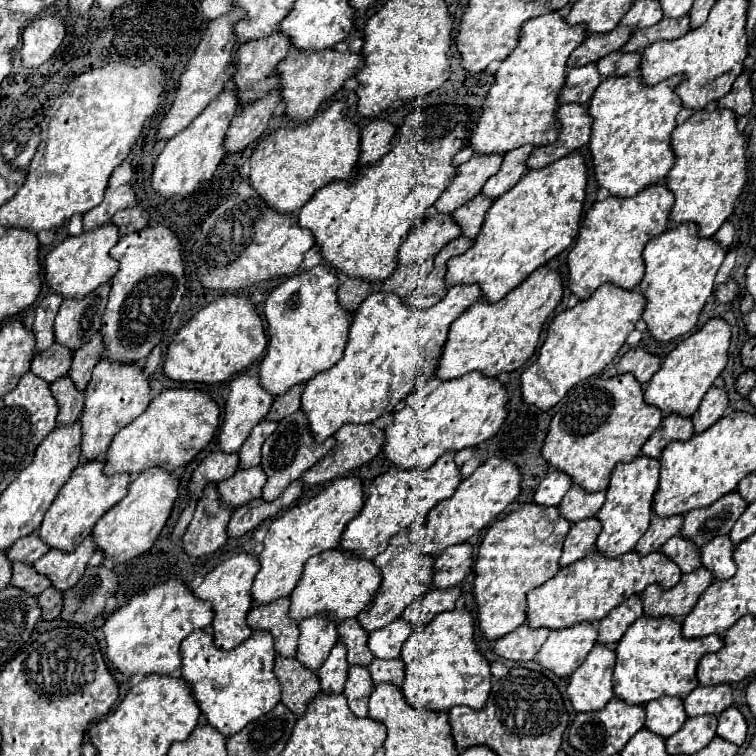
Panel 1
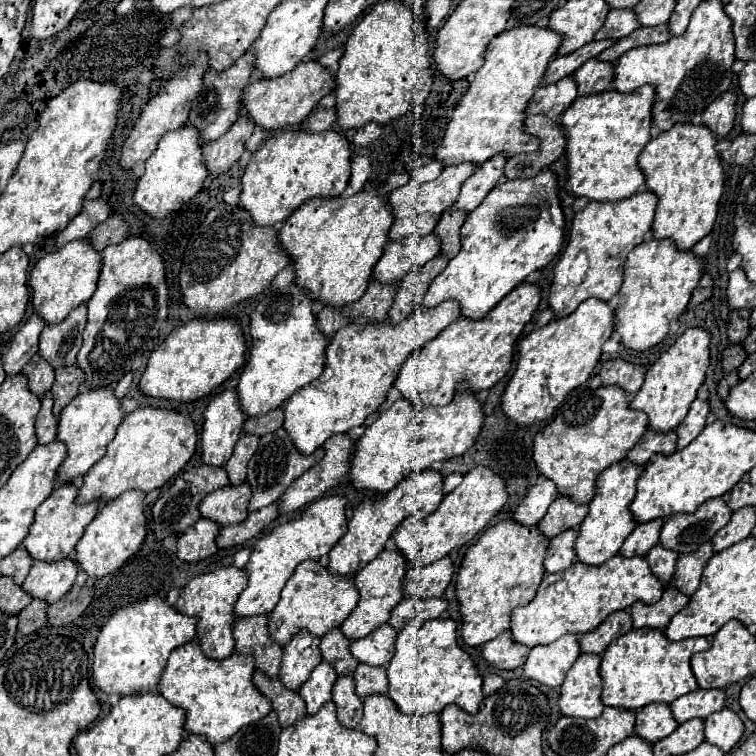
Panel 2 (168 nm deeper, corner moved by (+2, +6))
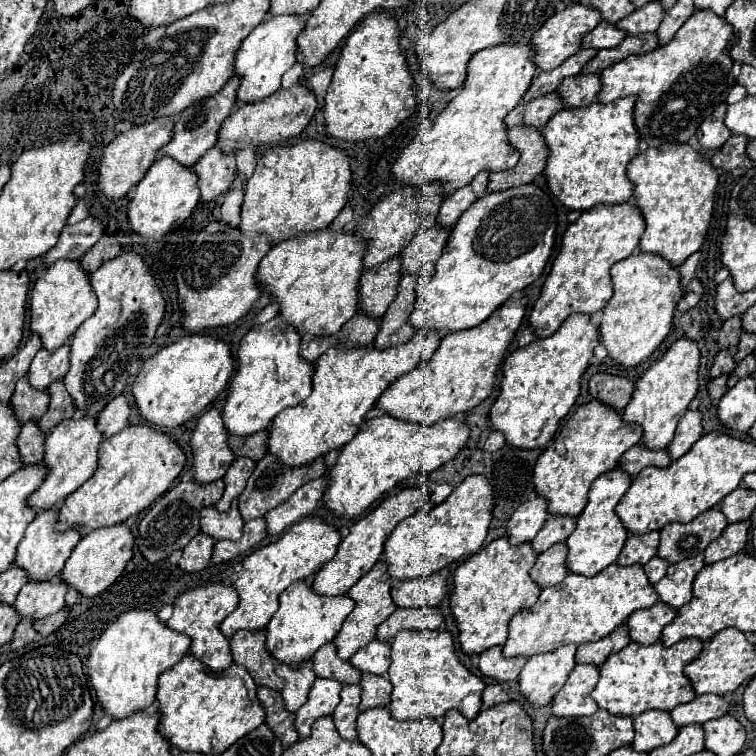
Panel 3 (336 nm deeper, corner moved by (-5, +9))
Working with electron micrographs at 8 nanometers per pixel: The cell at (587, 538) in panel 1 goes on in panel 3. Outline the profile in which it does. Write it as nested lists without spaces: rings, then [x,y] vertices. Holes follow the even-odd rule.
[[[563,542],[545,550],[543,554],[537,556],[537,560],[529,572],[531,580],[541,588],[549,588],[553,584],[559,584],[567,576],[565,558],[567,558],[567,548]]]

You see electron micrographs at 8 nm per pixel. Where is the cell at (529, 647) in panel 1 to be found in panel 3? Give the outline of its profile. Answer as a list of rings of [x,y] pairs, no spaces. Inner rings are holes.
[[[493,646],[479,656],[479,672],[497,682],[513,682],[525,662],[527,658],[505,658],[501,646]]]

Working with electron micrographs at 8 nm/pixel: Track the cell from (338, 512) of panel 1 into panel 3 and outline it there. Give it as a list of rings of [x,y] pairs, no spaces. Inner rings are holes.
[[[303,518],[287,528],[279,540],[261,546],[253,554],[249,554],[243,560],[243,568],[237,574],[237,580],[233,582],[233,588],[239,594],[239,604],[221,622],[221,634],[231,638],[237,630],[263,630],[269,624],[271,616],[277,612],[279,594],[287,586],[311,578],[323,564],[327,564],[335,556],[339,542],[341,536],[331,524],[323,522],[321,518]]]

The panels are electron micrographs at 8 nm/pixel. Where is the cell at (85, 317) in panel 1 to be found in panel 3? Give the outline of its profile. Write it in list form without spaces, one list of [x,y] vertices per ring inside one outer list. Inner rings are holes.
[[[69,344],[61,346],[53,354],[45,354],[45,350],[39,350],[29,368],[29,384],[39,392],[47,392],[53,382],[65,378],[67,370],[69,370]]]

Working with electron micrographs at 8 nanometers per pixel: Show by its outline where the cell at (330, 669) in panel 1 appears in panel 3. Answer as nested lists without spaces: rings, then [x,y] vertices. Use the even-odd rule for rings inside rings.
[[[317,678],[307,702],[295,712],[295,730],[299,734],[297,740],[305,740],[311,734],[311,726],[321,716],[331,716],[339,702],[341,684],[335,680]]]

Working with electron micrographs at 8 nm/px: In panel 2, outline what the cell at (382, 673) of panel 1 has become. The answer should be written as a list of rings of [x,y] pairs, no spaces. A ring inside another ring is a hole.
[[[358,665],[354,671],[354,681],[356,681],[356,693],[360,699],[372,693],[388,693],[388,677],[386,677],[386,667],[374,667],[374,665]]]

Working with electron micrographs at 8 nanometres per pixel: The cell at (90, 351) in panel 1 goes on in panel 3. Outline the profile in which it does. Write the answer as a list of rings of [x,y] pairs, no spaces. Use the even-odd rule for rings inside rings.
[[[53,382],[53,386],[49,386],[49,396],[51,396],[49,408],[47,408],[47,412],[41,416],[41,420],[39,420],[39,430],[43,430],[45,434],[47,434],[53,426],[57,426],[57,424],[63,422],[63,420],[73,418],[73,414],[75,414],[75,410],[73,410],[73,408],[75,408],[75,406],[73,406],[73,400],[69,398],[63,382]]]

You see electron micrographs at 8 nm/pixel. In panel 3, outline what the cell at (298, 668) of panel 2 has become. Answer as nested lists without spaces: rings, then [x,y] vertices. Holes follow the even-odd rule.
[[[305,662],[299,668],[279,664],[279,668],[275,672],[285,680],[285,688],[281,690],[281,698],[285,700],[285,708],[289,712],[297,712],[297,708],[301,708],[303,702],[307,702],[309,690],[315,682],[311,662]]]

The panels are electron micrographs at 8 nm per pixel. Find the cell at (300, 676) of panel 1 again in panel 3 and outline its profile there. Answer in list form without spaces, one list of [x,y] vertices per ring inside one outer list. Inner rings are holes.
[[[259,686],[257,698],[259,698],[261,706],[265,708],[265,724],[269,726],[269,730],[273,730],[273,734],[277,734],[277,738],[281,738],[283,748],[295,744],[297,732],[293,728],[293,714],[289,714],[285,710],[281,694],[275,690]]]

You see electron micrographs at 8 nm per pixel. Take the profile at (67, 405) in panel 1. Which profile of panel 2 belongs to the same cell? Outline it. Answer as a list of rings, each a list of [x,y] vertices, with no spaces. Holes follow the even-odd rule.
[[[46,393],[46,397],[42,397],[42,409],[40,409],[38,417],[36,417],[38,443],[50,443],[50,441],[56,439],[58,417],[54,417],[52,405],[54,405],[54,397],[50,397],[50,393]]]

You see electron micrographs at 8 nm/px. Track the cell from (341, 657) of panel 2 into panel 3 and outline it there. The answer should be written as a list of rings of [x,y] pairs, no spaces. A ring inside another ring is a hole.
[[[333,642],[321,646],[313,656],[313,672],[317,678],[333,678],[341,684],[359,684],[361,674],[349,662],[337,656]]]

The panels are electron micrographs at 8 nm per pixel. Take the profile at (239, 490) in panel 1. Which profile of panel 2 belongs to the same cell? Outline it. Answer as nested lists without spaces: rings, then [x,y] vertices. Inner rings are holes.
[[[244,481],[242,485],[226,485],[226,489],[218,489],[200,505],[202,517],[214,519],[220,525],[238,523],[248,517],[248,503],[250,503],[250,485]]]

